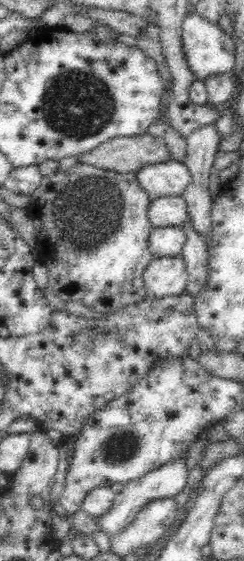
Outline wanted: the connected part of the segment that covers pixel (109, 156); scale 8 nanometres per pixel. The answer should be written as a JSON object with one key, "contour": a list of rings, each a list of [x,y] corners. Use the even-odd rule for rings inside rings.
{"contour":[[[146,132],[138,136],[108,139],[77,157],[78,162],[121,173],[136,172],[146,164],[170,161],[163,137]]]}

